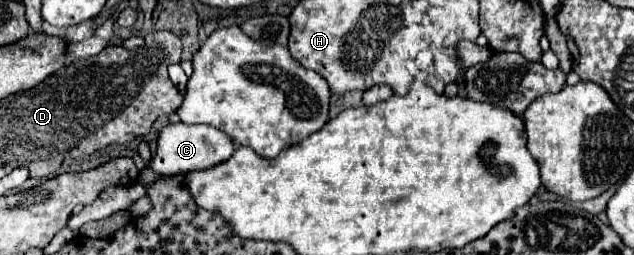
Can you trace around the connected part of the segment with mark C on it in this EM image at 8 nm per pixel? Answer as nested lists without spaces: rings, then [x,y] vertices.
[[[172,123],[166,125],[160,135],[158,135],[158,151],[152,157],[150,165],[142,171],[140,181],[142,185],[150,185],[150,177],[154,177],[154,173],[158,173],[160,177],[170,177],[176,173],[190,173],[190,171],[198,171],[198,169],[210,169],[222,161],[226,161],[226,157],[230,157],[234,153],[236,145],[230,141],[230,137],[226,137],[226,133],[222,133],[220,129],[214,129],[210,125],[186,125],[186,123]]]

